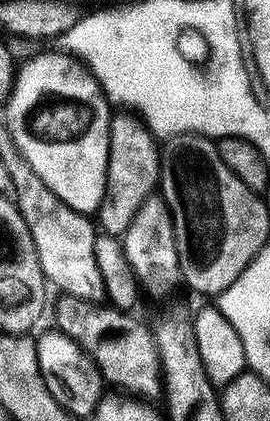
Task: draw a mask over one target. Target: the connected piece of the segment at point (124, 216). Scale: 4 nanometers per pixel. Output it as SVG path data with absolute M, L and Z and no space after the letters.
M130 115L115 116L108 144L107 191L98 210L99 228L107 236L118 239L124 235L142 203L155 192L159 175L159 148L147 126Z

